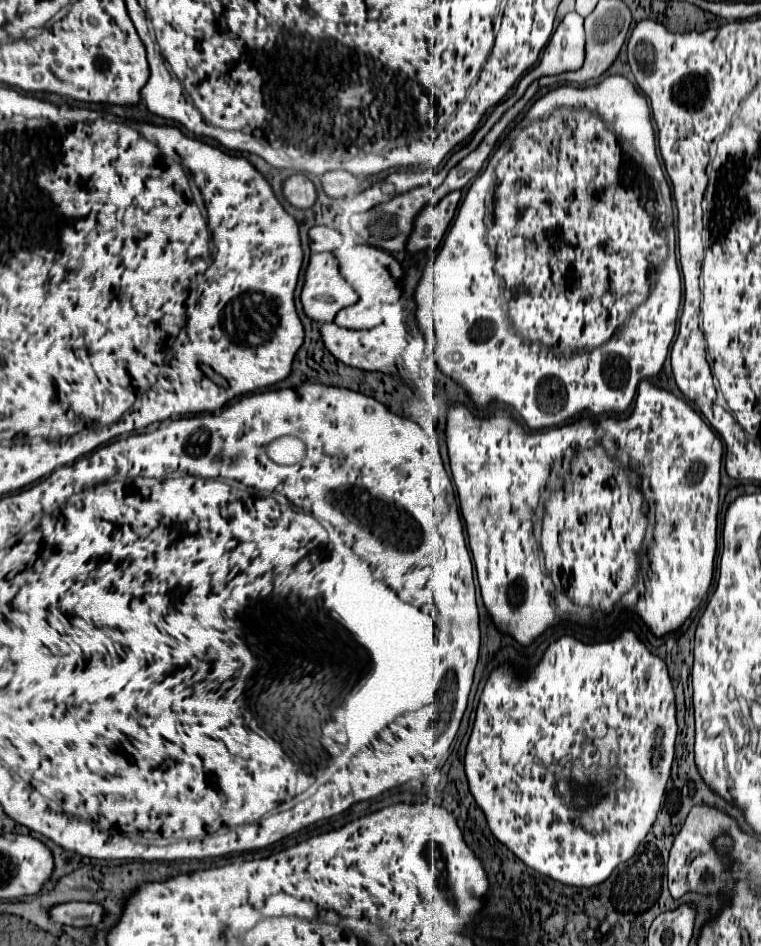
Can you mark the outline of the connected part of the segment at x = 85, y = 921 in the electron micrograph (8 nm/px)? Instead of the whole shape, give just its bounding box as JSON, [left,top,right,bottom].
[48,903,102,927]

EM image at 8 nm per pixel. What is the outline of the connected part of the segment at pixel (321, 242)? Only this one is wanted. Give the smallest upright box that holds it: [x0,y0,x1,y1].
[308,225,342,253]

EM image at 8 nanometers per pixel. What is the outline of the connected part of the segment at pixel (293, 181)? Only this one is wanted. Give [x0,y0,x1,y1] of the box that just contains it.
[282,175,316,209]

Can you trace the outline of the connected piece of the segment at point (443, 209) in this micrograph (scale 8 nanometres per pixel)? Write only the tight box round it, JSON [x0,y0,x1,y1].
[406,191,460,252]

